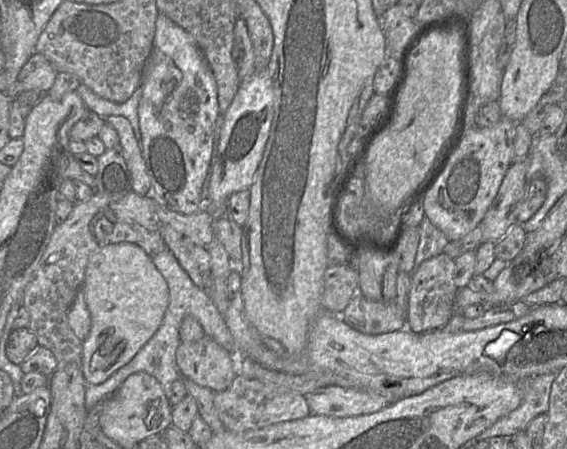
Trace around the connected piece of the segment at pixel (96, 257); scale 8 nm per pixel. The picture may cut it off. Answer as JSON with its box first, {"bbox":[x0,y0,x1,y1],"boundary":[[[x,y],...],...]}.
{"bbox":[81,242,169,385],"boundary":[[[130,242],[102,243],[89,257],[81,288],[91,316],[91,328],[82,341],[81,364],[87,384],[96,385],[126,365],[149,341],[162,323],[169,303],[166,280],[150,255]]]}

